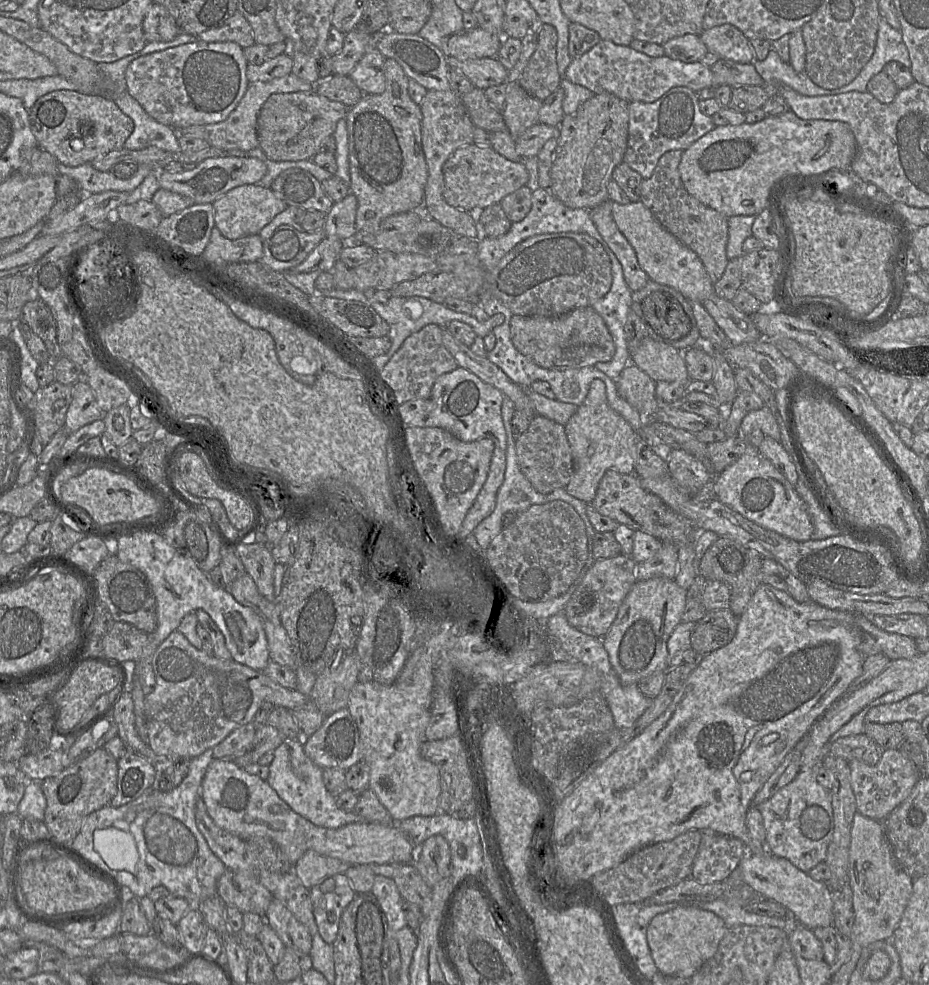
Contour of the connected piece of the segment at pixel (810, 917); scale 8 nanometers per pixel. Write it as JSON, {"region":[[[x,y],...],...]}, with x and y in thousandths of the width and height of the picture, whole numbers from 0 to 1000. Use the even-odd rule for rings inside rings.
{"region":[[[801,867],[794,879],[802,896],[821,911],[833,914],[853,925],[859,937],[872,943],[897,939],[897,913],[889,895],[876,893],[849,873],[832,867]]]}

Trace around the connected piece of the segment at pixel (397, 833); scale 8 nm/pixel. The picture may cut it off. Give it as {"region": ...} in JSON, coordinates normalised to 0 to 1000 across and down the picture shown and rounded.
{"region":[[[249,771],[228,772],[217,793],[216,809],[237,841],[262,853],[273,850],[292,853],[315,878],[333,863],[377,878],[435,877],[447,872],[448,860],[426,836],[418,839],[389,834],[362,842],[340,839],[315,823],[287,793],[266,785]]]}

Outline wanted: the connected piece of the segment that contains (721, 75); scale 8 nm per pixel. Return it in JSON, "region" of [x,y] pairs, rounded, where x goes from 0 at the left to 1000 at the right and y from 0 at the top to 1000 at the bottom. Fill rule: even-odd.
{"region":[[[774,60],[764,70],[769,77],[766,88],[784,86],[791,89],[795,87],[821,87],[823,85],[809,64],[799,65]]]}

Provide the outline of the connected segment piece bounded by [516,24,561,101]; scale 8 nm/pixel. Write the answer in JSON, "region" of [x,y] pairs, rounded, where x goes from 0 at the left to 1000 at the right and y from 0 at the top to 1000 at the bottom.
{"region":[[[583,24],[578,37],[578,48],[555,83],[569,96],[584,103],[604,82],[598,63],[600,32],[594,25]]]}

